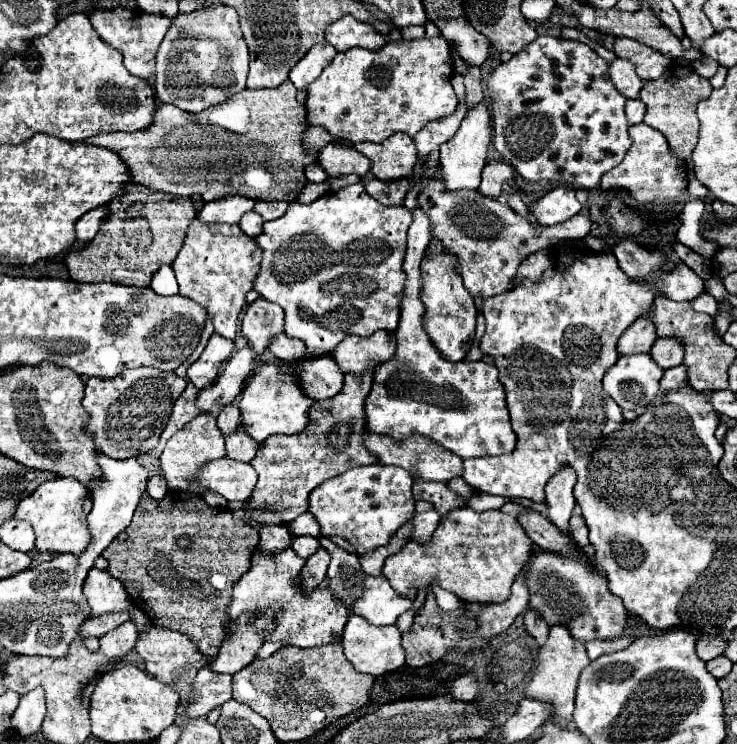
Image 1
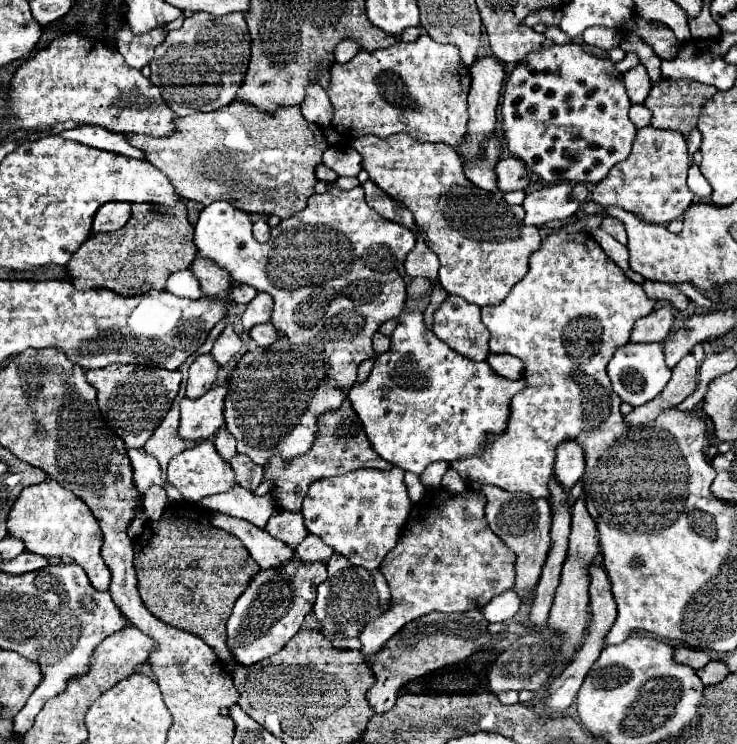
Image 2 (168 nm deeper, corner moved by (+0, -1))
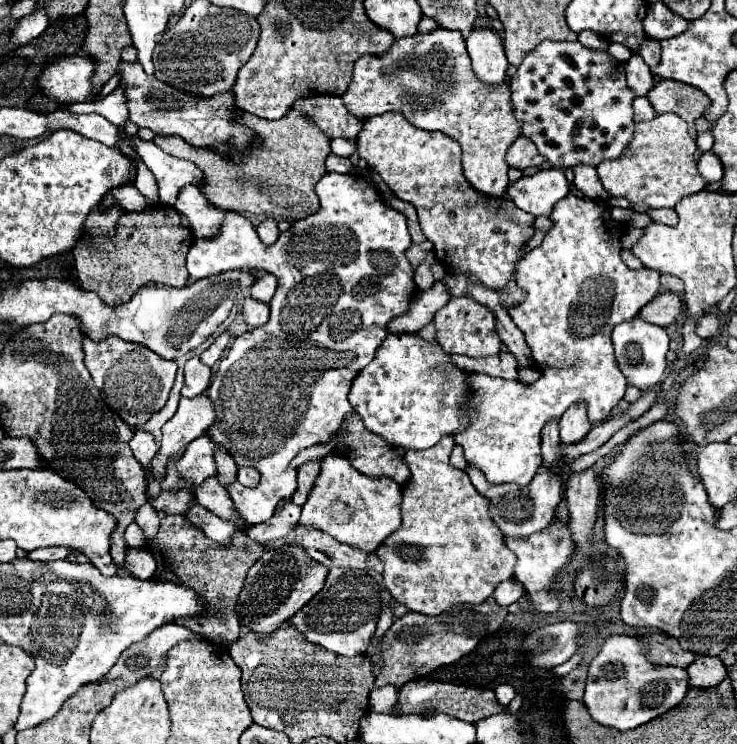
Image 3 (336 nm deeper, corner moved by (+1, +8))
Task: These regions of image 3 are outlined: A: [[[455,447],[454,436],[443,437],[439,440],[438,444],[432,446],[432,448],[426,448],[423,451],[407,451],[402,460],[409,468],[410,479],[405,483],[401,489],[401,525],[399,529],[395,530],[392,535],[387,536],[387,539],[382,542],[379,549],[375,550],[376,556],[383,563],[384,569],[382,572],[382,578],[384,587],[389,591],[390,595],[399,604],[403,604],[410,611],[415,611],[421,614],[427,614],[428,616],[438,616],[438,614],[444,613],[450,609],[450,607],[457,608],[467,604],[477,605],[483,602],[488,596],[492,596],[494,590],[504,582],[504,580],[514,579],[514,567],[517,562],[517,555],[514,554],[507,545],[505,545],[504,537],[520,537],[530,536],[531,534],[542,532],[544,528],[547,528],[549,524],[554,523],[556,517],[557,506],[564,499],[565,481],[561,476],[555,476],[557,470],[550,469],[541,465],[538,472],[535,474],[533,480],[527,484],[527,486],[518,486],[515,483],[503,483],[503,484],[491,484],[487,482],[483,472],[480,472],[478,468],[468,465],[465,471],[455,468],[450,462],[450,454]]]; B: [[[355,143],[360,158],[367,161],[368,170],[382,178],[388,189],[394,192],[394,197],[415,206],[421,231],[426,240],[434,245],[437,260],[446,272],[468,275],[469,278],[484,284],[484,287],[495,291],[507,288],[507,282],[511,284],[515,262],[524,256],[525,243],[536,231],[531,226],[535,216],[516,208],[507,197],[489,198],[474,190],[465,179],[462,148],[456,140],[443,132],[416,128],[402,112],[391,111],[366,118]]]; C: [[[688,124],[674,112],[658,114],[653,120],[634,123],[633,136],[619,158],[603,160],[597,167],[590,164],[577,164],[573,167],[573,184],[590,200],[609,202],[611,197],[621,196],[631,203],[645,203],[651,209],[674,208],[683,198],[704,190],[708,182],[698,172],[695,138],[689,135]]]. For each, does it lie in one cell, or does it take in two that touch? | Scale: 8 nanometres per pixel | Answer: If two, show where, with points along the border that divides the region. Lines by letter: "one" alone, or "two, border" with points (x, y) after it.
A: two, border (465, 471), (472, 485), (487, 498), (491, 518), (504, 536)
B: one
C: two, border (596, 167), (598, 181), (610, 197)

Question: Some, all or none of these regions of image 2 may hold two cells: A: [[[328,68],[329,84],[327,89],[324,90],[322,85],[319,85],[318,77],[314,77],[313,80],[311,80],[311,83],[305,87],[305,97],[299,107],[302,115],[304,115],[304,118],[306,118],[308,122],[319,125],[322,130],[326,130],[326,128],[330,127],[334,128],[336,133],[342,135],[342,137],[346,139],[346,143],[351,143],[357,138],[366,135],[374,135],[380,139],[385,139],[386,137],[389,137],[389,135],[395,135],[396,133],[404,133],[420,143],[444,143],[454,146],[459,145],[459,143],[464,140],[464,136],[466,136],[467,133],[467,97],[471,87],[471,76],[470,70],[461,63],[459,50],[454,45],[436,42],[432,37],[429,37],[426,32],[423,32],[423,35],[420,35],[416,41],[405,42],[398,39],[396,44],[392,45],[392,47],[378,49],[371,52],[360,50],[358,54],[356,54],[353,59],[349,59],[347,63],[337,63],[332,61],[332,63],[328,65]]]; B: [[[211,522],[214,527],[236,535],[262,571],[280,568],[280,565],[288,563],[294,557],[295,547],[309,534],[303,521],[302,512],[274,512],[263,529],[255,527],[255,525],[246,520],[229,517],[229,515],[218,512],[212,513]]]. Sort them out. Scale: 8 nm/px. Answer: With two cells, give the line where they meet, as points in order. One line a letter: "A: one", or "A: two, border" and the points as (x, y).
A: two, border (325, 90), (332, 107), (331, 126)
B: two, border (264, 529), (279, 538), (294, 548)

